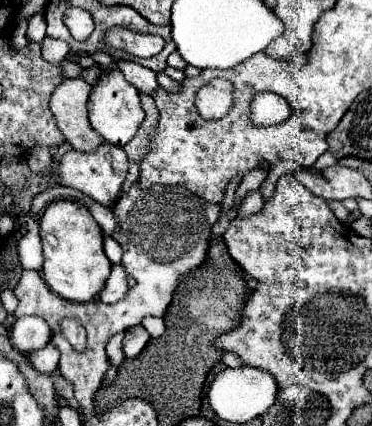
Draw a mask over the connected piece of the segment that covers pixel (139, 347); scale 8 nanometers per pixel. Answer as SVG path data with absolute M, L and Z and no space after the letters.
M143 325L127 329L125 331L125 339L123 339L123 351L125 351L125 355L131 357L131 359L137 357L145 349L147 341L149 341L149 333L147 333L147 329Z

